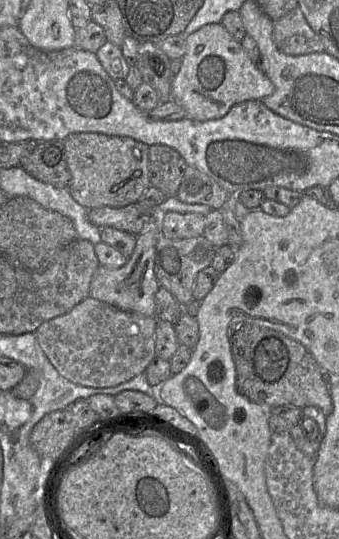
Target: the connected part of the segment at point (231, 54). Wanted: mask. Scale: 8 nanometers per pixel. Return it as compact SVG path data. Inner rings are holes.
M221 23L205 25L185 37L186 53L178 74L171 82L171 99L180 105L186 117L196 121L224 117L238 103L261 100L274 93L275 86L251 60L241 43Z

